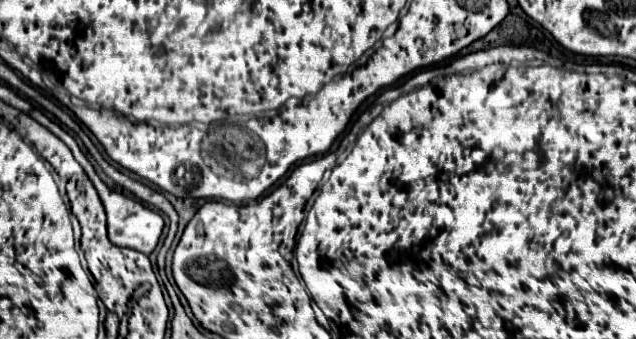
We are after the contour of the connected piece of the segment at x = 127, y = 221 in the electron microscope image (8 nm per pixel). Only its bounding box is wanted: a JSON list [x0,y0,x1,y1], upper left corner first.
[29,108,165,256]

